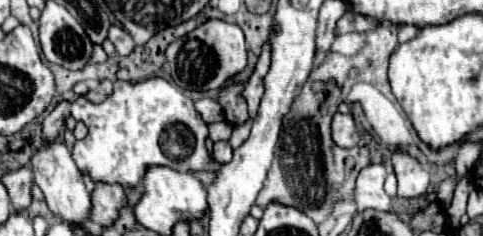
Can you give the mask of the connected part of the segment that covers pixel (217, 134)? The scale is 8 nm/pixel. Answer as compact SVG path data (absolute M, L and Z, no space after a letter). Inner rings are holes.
M214 122L214 124L210 124L208 128L210 128L210 138L212 138L214 142L218 142L218 140L228 140L230 134L232 134L232 126L230 126L228 122Z

